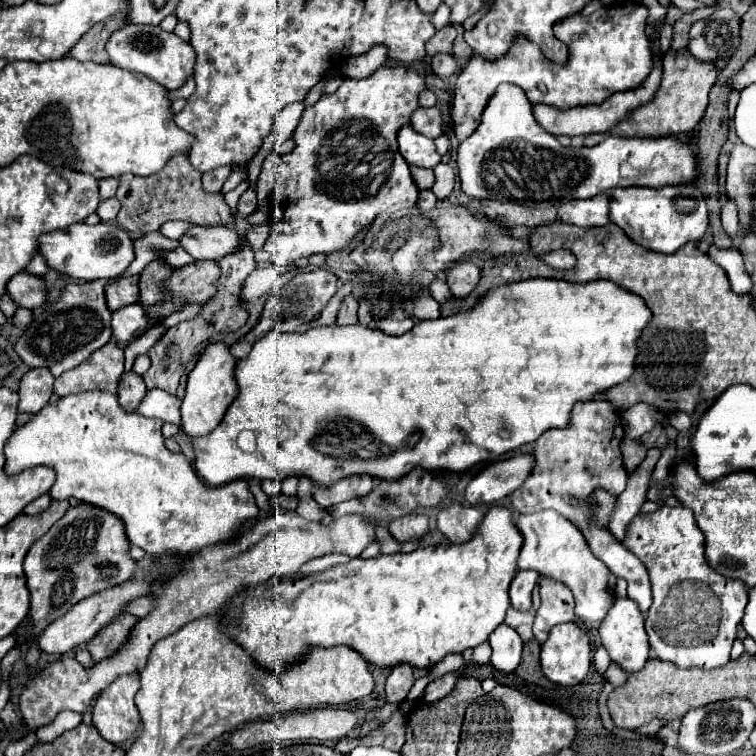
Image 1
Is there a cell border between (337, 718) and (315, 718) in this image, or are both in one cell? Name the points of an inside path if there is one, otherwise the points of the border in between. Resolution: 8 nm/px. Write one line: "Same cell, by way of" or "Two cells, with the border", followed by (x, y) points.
Same cell, by way of (326, 720)

